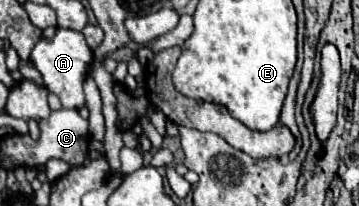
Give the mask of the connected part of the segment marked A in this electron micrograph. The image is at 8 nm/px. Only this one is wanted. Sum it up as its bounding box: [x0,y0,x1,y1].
[32,29,92,109]

